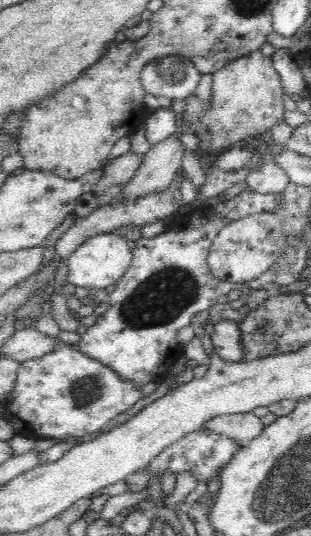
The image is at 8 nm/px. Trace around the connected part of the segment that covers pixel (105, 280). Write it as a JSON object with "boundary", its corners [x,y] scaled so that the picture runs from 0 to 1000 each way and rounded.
{"boundary":[[[379,433],[328,435],[289,442],[212,483],[222,500],[212,526],[289,541],[360,539],[399,515],[428,483],[428,468],[418,468],[405,450]]]}

